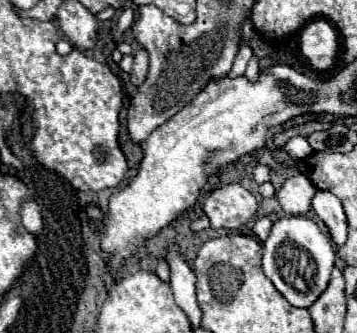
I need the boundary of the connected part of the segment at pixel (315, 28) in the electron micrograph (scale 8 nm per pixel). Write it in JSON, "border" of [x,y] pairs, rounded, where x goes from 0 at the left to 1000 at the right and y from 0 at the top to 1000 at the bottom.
{"border":[[[916,57],[866,63],[838,105],[843,171],[882,213],[922,213],[950,177],[950,105],[944,87]]]}

